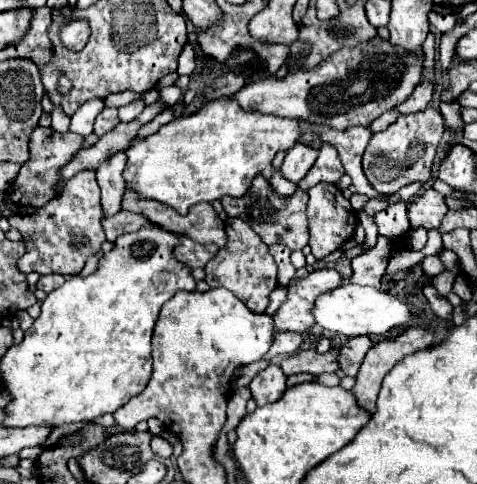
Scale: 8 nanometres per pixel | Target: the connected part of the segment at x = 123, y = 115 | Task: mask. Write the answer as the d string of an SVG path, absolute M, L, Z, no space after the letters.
M136 101L136 103L130 103L130 105L124 105L118 109L118 119L120 121L132 121L136 119L144 109L144 103L142 101Z

